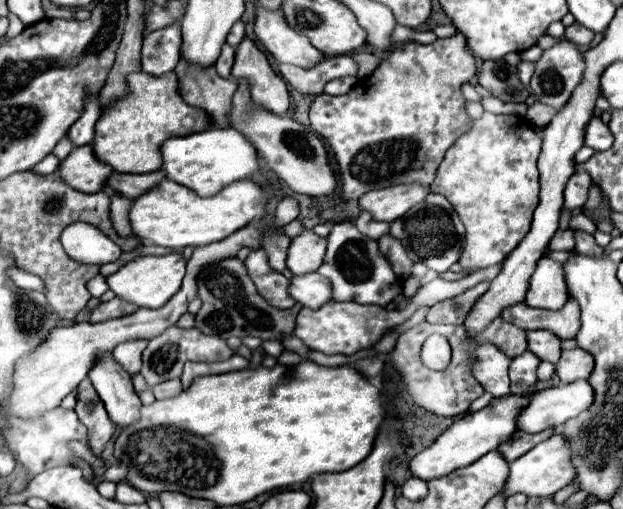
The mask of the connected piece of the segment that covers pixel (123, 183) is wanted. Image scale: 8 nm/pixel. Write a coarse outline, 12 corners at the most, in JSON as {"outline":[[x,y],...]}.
{"outline":[[113,172],[107,188],[135,200],[163,180],[149,174]]}

